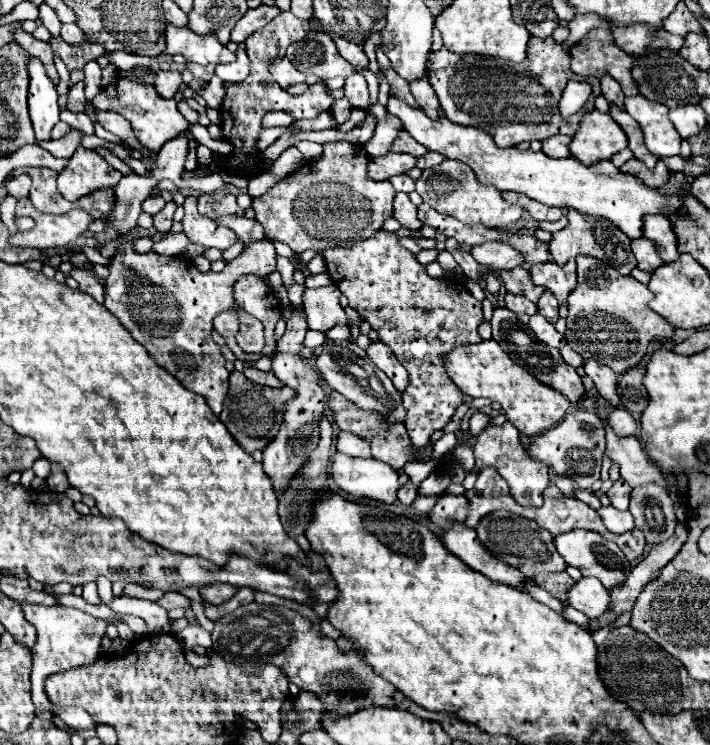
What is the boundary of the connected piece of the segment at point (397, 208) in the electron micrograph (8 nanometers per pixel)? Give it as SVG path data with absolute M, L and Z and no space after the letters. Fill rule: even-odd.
M398 193L396 199L394 199L394 215L392 215L402 227L406 229L420 229L422 227L422 221L416 217L416 207L412 205L410 197L406 193Z

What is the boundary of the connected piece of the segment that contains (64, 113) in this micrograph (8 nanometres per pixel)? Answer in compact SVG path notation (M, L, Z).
M62 95L58 99L59 107L63 108L60 114L60 120L81 131L85 135L93 135L94 126L89 117L85 113L71 114L66 109L66 100L67 95Z

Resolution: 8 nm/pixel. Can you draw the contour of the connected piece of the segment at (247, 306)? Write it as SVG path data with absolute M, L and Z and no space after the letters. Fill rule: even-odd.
M250 275L250 277L238 279L238 283L234 287L234 297L236 297L238 305L242 305L244 311L248 311L250 315L254 315L256 319L262 321L262 325L266 329L266 347L264 347L262 355L268 355L276 347L274 327L280 319L280 305L278 305L274 291L266 285L264 279Z

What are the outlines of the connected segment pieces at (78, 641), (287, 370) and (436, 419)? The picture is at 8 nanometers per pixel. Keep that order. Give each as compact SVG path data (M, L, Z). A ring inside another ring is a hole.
M22 603L26 619L36 627L38 631L38 643L34 647L34 667L32 667L32 701L38 710L48 710L53 715L62 717L62 721L76 729L94 729L96 723L92 717L80 709L80 707L56 707L47 698L44 690L44 679L50 673L60 673L76 667L88 667L96 657L102 657L102 637L106 635L106 627L110 621L106 619L94 619L88 613L82 613L78 609L68 609L62 605L44 607L44 605L30 605Z
M292 311L292 317L286 321L286 333L278 341L278 355L274 357L272 371L276 377L286 385L292 387L298 395L296 399L286 403L286 413L284 413L284 423L280 427L280 433L264 449L264 471L270 473L274 479L274 485L288 485L292 479L292 473L296 473L308 459L308 453L316 449L318 439L320 439L320 429L318 429L318 417L322 415L326 407L326 391L320 385L320 375L314 371L314 367L298 355L298 351L304 347L304 335L308 331L308 323L302 311Z
M382 229L368 241L356 243L350 249L326 249L324 257L328 275L348 297L348 305L372 325L408 371L410 383L402 393L406 409L404 425L412 445L424 447L434 431L446 427L464 399L448 377L440 357L460 345L482 341L478 335L482 303L470 295L462 281L428 277L414 255L400 247L398 237Z

